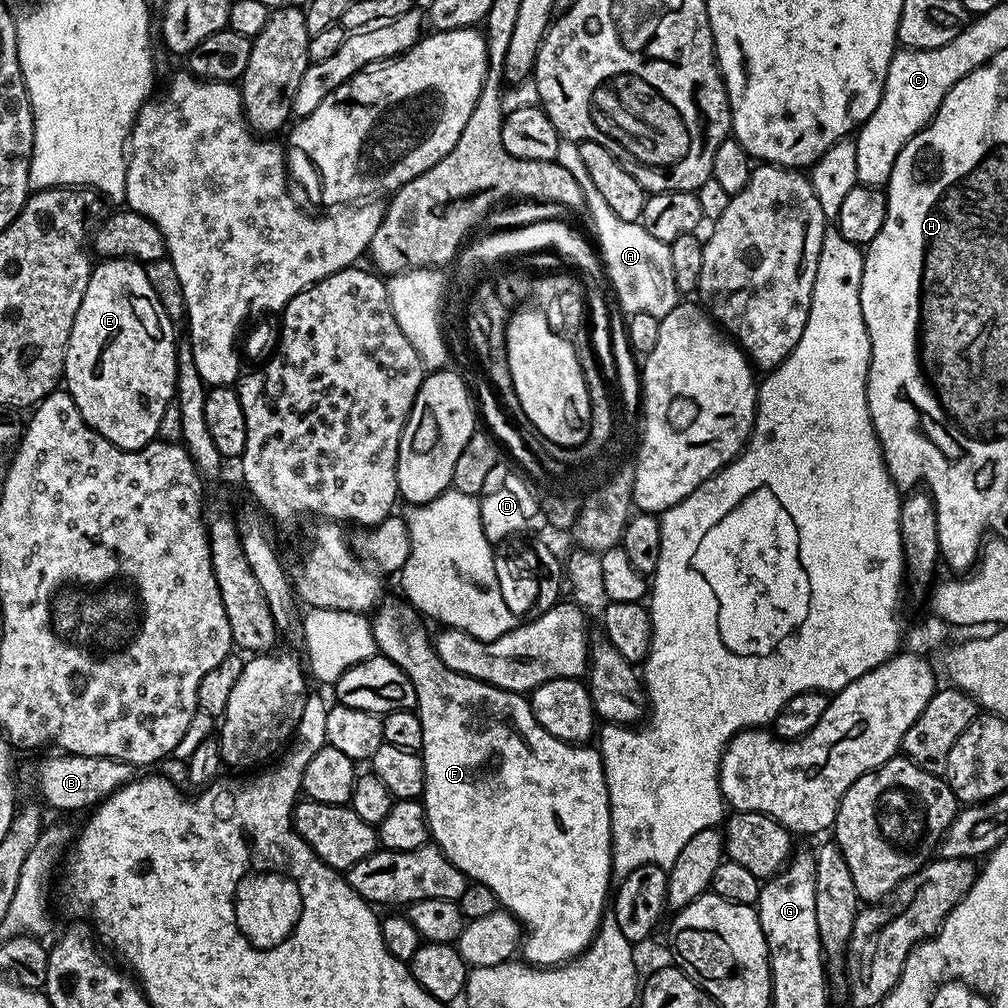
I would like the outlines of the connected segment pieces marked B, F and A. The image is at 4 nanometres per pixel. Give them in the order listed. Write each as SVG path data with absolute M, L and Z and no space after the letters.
M56 754L48 756L36 768L36 788L48 804L61 808L64 812L76 812L79 808L91 810L111 792L116 792L123 784L133 779L133 765L106 758L105 756L74 756Z
M381 599L378 607L371 613L370 623L372 637L376 640L379 655L390 662L394 662L404 671L406 678L414 682L416 707L414 711L420 715L422 722L422 755L424 758L424 794L422 803L428 819L428 830L431 843L462 870L469 881L490 886L494 890L501 909L507 910L520 921L526 929L522 936L523 959L533 966L550 968L558 964L567 964L576 959L581 952L585 952L589 944L600 929L600 921L606 915L606 905L610 900L610 885L613 883L612 875L612 819L610 818L610 802L608 801L608 787L604 777L604 763L600 761L600 753L595 747L584 744L569 744L567 740L554 738L534 718L529 697L518 692L507 692L487 684L481 680L470 678L466 674L458 674L442 662L436 653L433 633L428 633L429 625L425 617L412 607L407 599L400 600Z
M562 142L558 146L555 163L566 166L578 182L578 190L582 190L584 199L583 211L592 219L592 228L596 231L596 240L600 243L598 250L604 265L605 273L612 282L614 296L620 310L627 315L634 313L653 314L662 318L676 308L680 302L680 293L674 284L674 272L671 269L669 244L664 244L654 234L650 234L639 222L622 222L602 194L598 194L598 186L590 179L586 165L580 157L580 146L576 142Z

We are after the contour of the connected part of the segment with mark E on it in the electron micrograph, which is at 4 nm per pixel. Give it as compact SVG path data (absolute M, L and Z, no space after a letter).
M104 258L93 267L86 294L82 294L82 306L78 306L78 314L74 314L62 380L82 418L114 446L133 452L157 439L158 424L166 416L167 404L176 395L178 339L175 330L150 286L145 265L131 258Z

